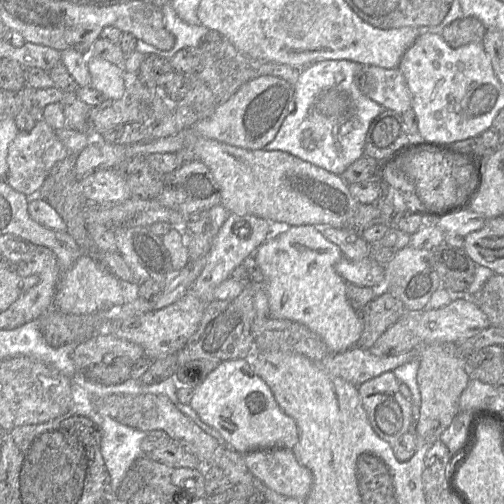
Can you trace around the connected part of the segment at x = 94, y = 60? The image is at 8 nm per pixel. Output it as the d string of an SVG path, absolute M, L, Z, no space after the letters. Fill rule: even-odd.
M93 55L88 56L87 63L91 75L91 87L102 93L107 100L122 98L128 77L122 67Z

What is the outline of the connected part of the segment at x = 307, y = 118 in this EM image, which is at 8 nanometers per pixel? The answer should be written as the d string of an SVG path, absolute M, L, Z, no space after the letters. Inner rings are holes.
M323 60L303 69L294 85L295 109L284 119L275 138L263 150L287 152L341 176L349 165L364 155L369 126L386 109L365 96L356 85L355 76L362 66L364 64L349 60Z

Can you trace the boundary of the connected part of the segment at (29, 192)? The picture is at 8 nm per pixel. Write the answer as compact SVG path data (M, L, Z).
M45 120L37 121L35 127L29 131L20 131L8 149L8 173L6 182L16 191L31 198L36 195L53 166L69 155L64 144Z

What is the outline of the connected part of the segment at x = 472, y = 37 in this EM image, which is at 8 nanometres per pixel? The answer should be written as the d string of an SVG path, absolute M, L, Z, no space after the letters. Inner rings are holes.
M462 17L447 25L441 36L452 48L458 48L470 43L482 43L486 27L475 17Z

